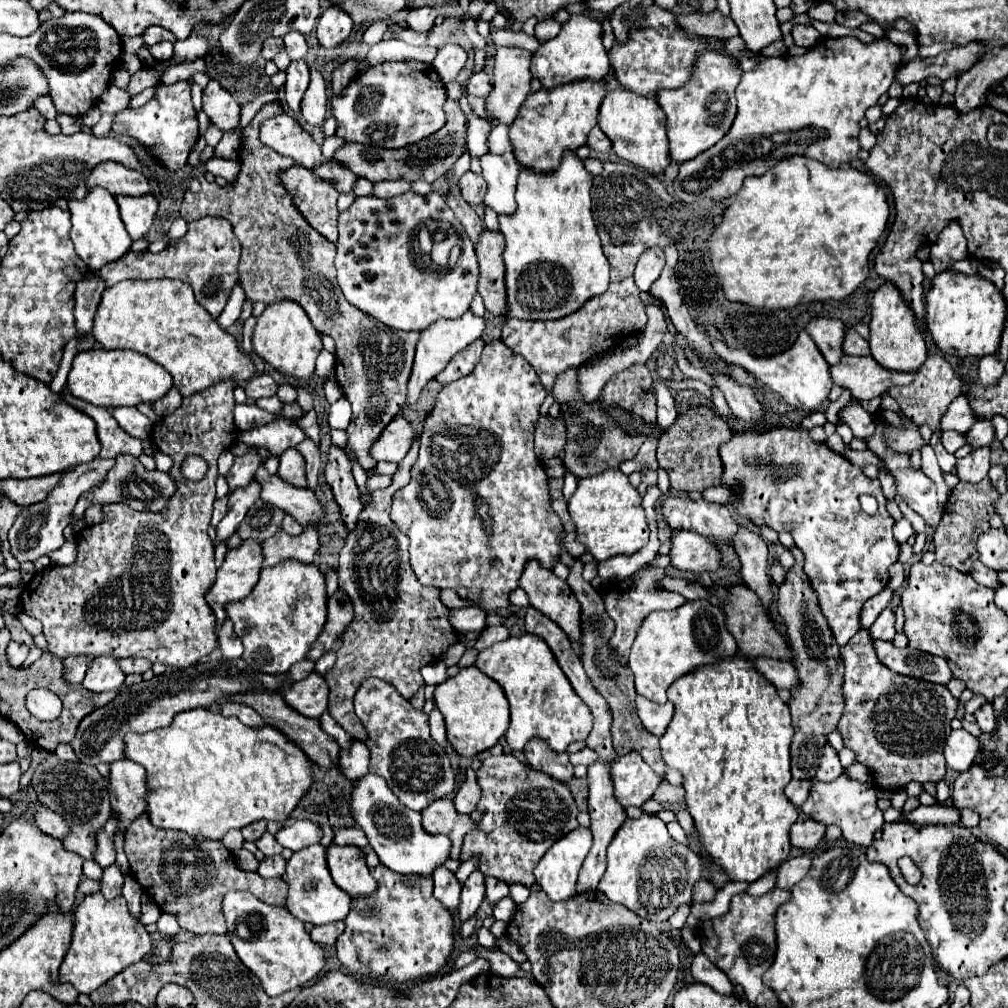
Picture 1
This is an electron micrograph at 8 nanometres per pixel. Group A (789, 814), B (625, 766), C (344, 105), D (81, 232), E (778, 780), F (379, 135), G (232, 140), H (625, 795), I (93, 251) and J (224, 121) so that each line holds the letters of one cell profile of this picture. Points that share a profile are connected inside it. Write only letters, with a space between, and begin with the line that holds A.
A E
B H
C F
D I
G
J

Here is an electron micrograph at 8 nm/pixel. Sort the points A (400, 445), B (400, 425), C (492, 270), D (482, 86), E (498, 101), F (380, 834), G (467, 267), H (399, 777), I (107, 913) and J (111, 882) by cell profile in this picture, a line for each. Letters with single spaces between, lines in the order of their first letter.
A B
C
D
E
F
G
H
I
J

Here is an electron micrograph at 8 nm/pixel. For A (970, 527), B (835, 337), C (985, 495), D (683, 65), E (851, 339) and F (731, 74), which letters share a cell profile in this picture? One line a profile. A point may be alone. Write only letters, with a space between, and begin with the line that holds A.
A C
B
D
E
F

